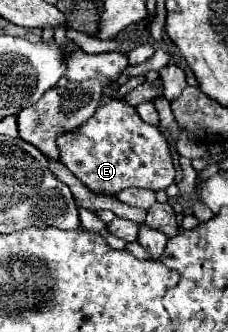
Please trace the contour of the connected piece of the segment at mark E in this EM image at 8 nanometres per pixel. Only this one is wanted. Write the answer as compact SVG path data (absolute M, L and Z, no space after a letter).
M120 99L98 105L88 123L82 123L76 131L58 135L56 147L64 167L96 195L116 197L128 187L160 191L174 183L174 165L164 135L158 127L144 123L136 109Z

